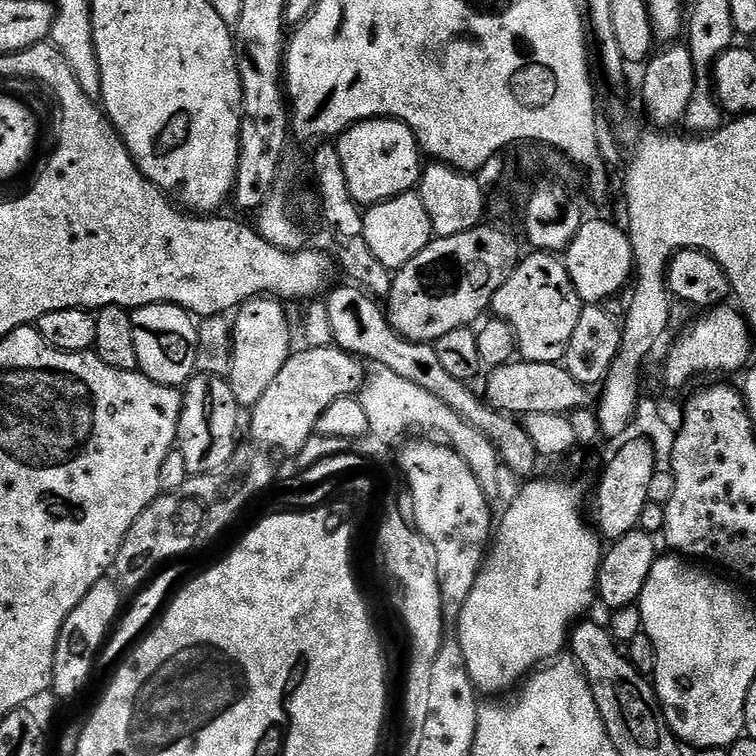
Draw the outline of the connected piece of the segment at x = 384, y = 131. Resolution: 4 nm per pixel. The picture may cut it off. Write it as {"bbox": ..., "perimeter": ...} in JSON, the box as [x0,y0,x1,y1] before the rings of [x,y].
{"bbox":[335,120,420,206],"perimeter":[[[359,120],[357,124],[352,124],[340,133],[335,145],[342,158],[346,186],[350,186],[350,194],[361,206],[381,204],[398,194],[413,191],[420,183],[420,144],[410,126],[406,126],[400,120]]]}

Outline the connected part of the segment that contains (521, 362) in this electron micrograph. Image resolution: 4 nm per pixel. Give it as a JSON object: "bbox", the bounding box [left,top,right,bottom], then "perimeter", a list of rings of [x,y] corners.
{"bbox":[482,358,593,416],"perimeter":[[[523,358],[513,359],[493,367],[488,373],[488,381],[482,387],[482,395],[488,403],[504,412],[529,416],[534,412],[544,414],[571,414],[577,410],[584,410],[593,403],[589,385],[580,384],[574,374],[570,374],[563,363],[530,362]]]}

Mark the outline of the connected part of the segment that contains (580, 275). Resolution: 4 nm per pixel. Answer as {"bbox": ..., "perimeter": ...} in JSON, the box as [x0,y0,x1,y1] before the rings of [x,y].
{"bbox":[562,219,634,305],"perimeter":[[[585,219],[568,241],[562,259],[570,274],[570,282],[574,282],[574,290],[578,290],[585,305],[608,302],[604,300],[610,299],[624,283],[627,285],[634,272],[632,247],[627,231],[608,220]]]}

